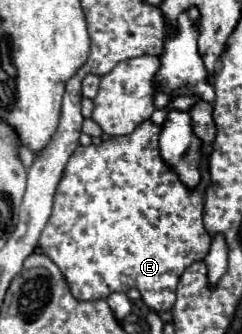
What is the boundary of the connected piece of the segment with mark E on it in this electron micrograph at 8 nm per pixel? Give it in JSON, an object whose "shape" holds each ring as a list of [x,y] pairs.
{"shape":[[[151,121],[141,123],[131,135],[127,137],[111,137],[109,141],[103,141],[99,145],[79,145],[79,149],[75,149],[75,153],[71,155],[71,159],[67,161],[63,179],[55,191],[55,203],[53,203],[53,213],[39,237],[39,245],[43,249],[43,253],[61,269],[61,273],[65,275],[71,293],[77,299],[83,301],[95,301],[95,299],[105,299],[109,293],[113,291],[129,291],[131,287],[141,291],[141,299],[143,303],[153,309],[153,311],[169,311],[175,303],[175,289],[179,283],[179,277],[183,275],[183,271],[193,263],[193,261],[201,261],[203,255],[207,255],[207,247],[211,245],[211,235],[207,233],[204,227],[203,219],[203,195],[205,195],[205,187],[209,183],[209,173],[207,173],[207,163],[203,165],[203,187],[199,187],[199,191],[195,191],[195,195],[187,195],[187,187],[183,187],[183,183],[179,183],[179,179],[175,179],[175,175],[171,175],[171,171],[167,171],[167,163],[163,163],[163,159],[159,159],[159,127],[153,125]]]}

